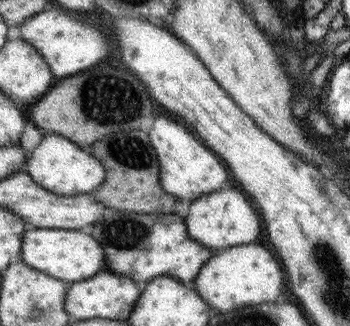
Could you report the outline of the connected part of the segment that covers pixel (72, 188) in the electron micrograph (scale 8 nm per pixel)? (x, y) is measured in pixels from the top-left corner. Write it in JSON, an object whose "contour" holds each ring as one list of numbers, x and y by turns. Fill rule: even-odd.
{"contour":[[44,133,41,143,33,149,31,157,26,161,26,171,35,183,47,191,67,197,90,194,97,190,106,178,106,168,90,154,87,148,81,148,78,144,55,133]]}

